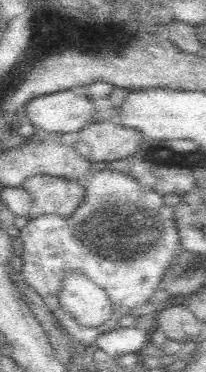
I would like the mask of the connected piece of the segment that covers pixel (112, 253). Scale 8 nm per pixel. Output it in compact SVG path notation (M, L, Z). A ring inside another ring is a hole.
M108 169L90 175L86 181L86 197L70 217L52 213L28 219L20 237L24 239L24 281L42 297L72 343L84 345L84 351L88 345L98 343L96 337L120 329L124 315L136 313L132 311L134 307L148 305L152 299L150 295L160 287L166 269L170 269L182 247L174 221L174 207L166 207L160 193L144 189L136 179ZM68 273L84 273L86 279L104 289L114 309L104 325L88 329L64 313L60 289Z

